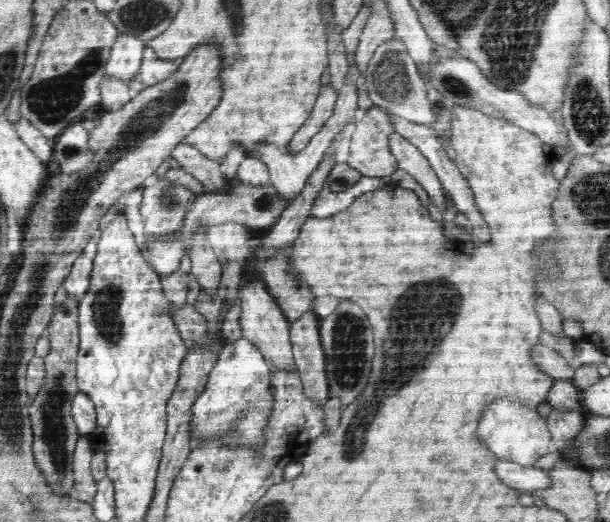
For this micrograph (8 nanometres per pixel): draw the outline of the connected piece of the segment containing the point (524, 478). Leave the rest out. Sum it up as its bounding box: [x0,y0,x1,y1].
[495,461,551,491]

